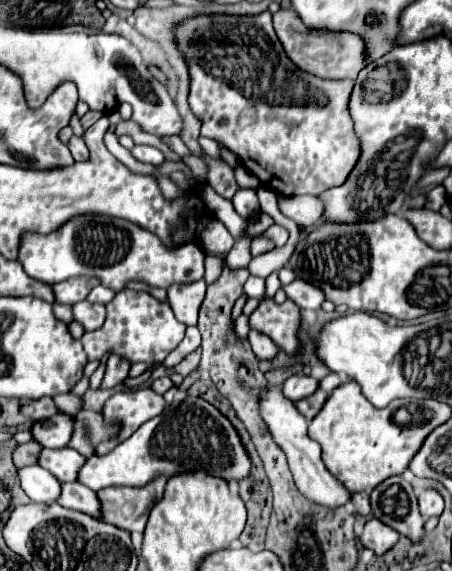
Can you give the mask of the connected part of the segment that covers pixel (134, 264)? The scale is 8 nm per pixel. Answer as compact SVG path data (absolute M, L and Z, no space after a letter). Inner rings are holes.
M101 215L71 219L71 223L65 223L51 235L23 235L19 261L29 277L49 285L87 275L99 279L111 291L123 291L131 281L169 289L171 285L187 285L203 279L205 271L205 251L197 243L181 247L179 251L167 251L155 233L123 219L107 219Z

